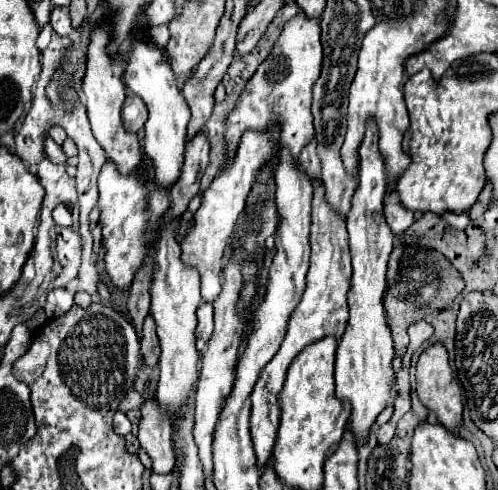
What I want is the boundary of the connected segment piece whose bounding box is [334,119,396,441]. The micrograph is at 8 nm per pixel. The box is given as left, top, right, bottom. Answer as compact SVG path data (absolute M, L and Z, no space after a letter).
M372 119L368 121L364 141L358 149L360 153L360 177L358 189L350 201L348 211L348 243L352 255L352 279L348 291L348 325L338 343L336 351L336 395L340 399L348 399L352 405L350 427L358 441L364 441L370 427L374 425L378 413L394 401L396 391L392 391L394 383L394 345L390 337L390 327L386 323L386 311L382 305L384 289L386 289L386 265L392 253L394 235L384 219L384 195L388 191L386 167L378 149L378 131Z

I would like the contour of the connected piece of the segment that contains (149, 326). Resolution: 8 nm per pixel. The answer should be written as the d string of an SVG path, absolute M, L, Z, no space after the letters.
M148 315L146 321L144 321L144 335L142 335L142 341L140 341L140 351L142 351L142 357L144 357L148 367L156 367L158 365L160 339L156 335L156 323L154 323L152 315Z

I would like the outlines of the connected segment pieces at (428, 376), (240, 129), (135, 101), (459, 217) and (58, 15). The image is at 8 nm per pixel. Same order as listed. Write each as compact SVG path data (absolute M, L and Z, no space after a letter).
M434 343L422 351L418 359L418 367L416 367L416 381L418 381L420 401L426 405L426 409L430 409L436 415L436 419L446 429L454 429L456 425L462 423L462 395L460 395L458 383L454 381L452 367L448 363L448 351L444 343Z
M298 11L292 19L284 23L280 37L274 43L272 53L258 67L254 77L248 81L242 91L238 105L228 115L226 127L226 157L232 155L236 143L248 127L264 127L270 123L282 123L278 149L288 147L294 157L300 155L304 143L308 143L314 135L314 117L312 117L312 85L320 75L322 65L322 45L320 45L320 19L310 19L302 11Z
M128 91L128 95L126 95L124 107L122 107L122 119L124 119L124 127L132 133L142 129L148 119L148 109L146 109L144 101L140 97L136 97L132 91Z
M466 212L456 214L456 213L445 213L441 216L450 226L458 230L465 229L471 222L469 215Z
M54 7L52 17L50 17L50 25L54 27L54 31L62 37L68 37L72 33L72 25L70 25L70 15L68 15L68 7Z

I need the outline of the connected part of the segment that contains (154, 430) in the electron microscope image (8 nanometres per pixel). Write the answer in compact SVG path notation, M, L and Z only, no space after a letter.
M156 397L144 399L140 407L140 431L138 439L146 453L152 459L152 471L154 473L172 473L176 465L174 445L172 445L172 425L168 415L156 407Z

